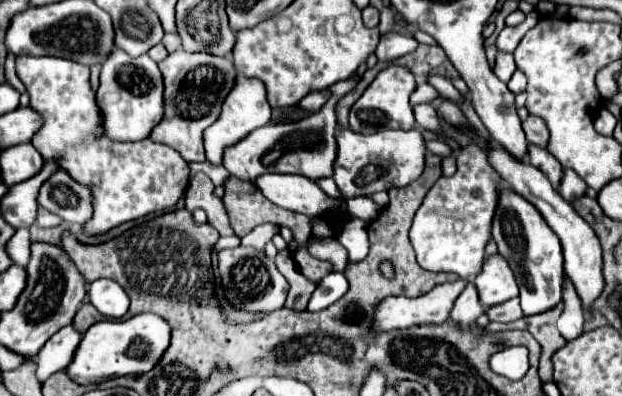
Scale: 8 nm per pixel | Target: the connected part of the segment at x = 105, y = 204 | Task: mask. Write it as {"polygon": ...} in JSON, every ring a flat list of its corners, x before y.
{"polygon":[[16,57,16,73,30,93,30,107,44,117,44,127,32,139,34,147,46,161,54,161,58,169,92,189,94,213,84,225,84,235,106,235,126,221,172,209,184,197,190,167,176,149,152,139,118,143,104,137,86,65,58,57]]}

